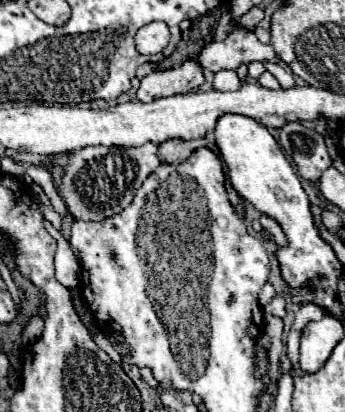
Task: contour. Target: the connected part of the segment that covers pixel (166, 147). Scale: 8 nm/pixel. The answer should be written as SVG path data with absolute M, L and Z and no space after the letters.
M202 137L202 139L192 139L192 141L168 139L168 141L160 143L160 157L162 157L162 161L176 165L176 163L186 161L186 159L192 155L192 151L198 149L198 147L208 147L208 149L212 149L215 154L220 156L220 152L216 145L210 143L206 137Z

